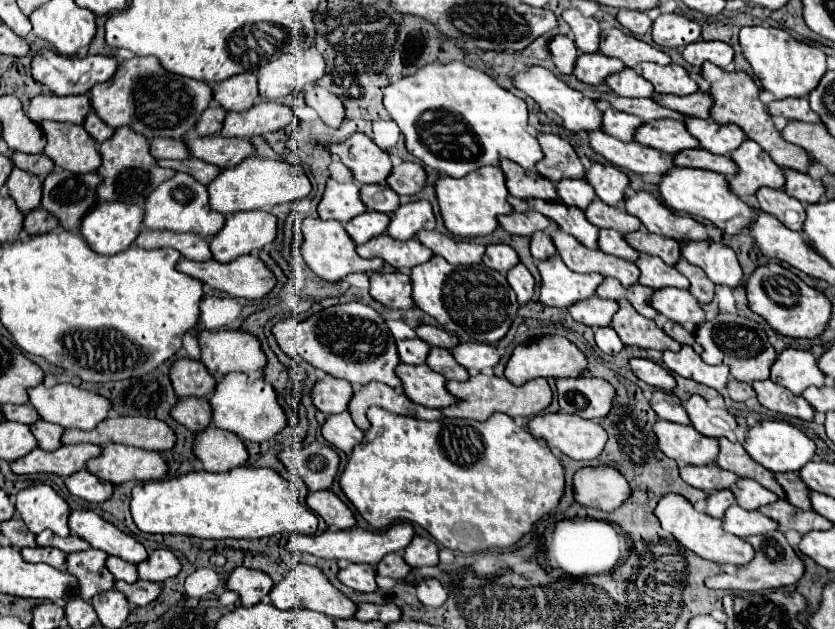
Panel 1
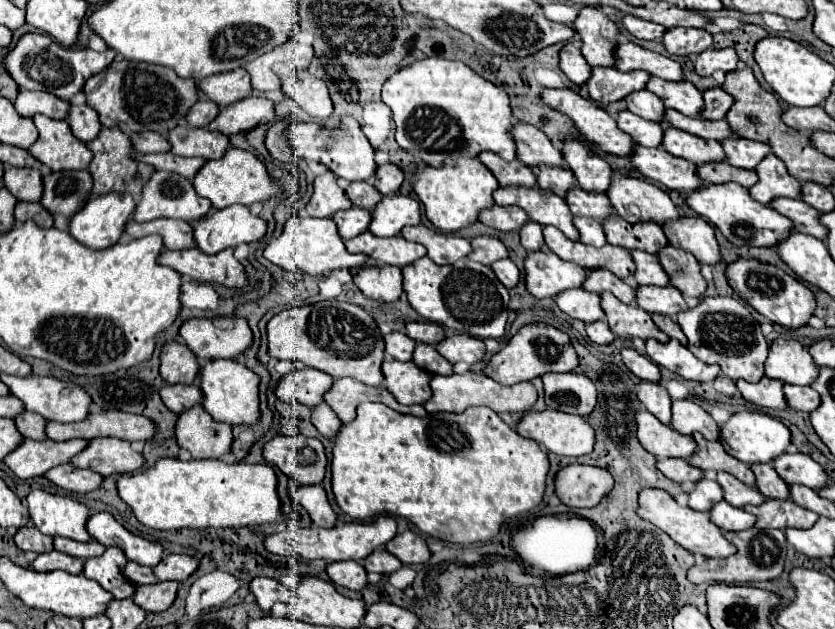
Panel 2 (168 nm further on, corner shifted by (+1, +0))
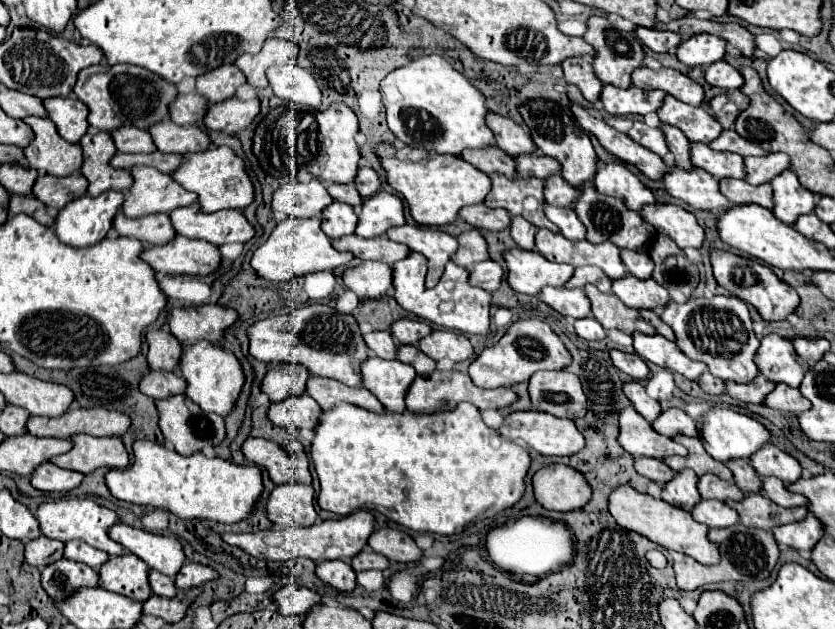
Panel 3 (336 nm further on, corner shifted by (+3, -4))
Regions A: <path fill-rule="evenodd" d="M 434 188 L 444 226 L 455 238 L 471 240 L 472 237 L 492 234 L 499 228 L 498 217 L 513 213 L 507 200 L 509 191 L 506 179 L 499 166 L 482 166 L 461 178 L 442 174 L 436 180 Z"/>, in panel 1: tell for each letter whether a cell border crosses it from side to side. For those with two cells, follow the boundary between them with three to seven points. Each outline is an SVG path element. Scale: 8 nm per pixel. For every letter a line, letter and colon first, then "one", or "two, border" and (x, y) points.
A: one

